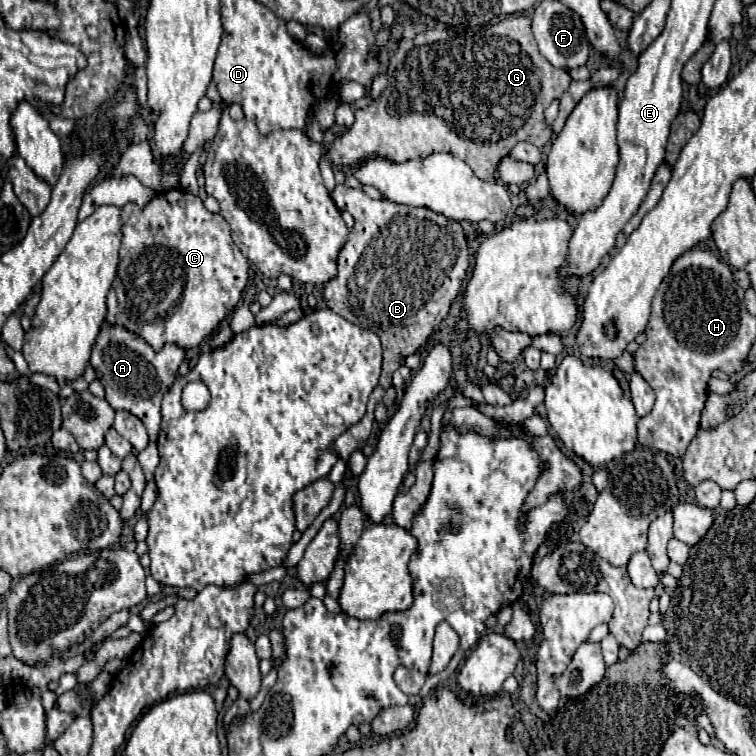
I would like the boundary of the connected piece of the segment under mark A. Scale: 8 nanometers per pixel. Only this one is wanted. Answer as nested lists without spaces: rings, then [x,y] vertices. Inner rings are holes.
[[[120,326],[102,328],[92,348],[90,366],[96,370],[98,380],[106,388],[106,400],[114,410],[126,410],[138,416],[150,436],[150,442],[156,442],[160,432],[160,402],[168,392],[172,382],[178,376],[178,368],[184,362],[184,350],[178,346],[164,346],[160,352],[154,352],[142,338],[130,334]]]

